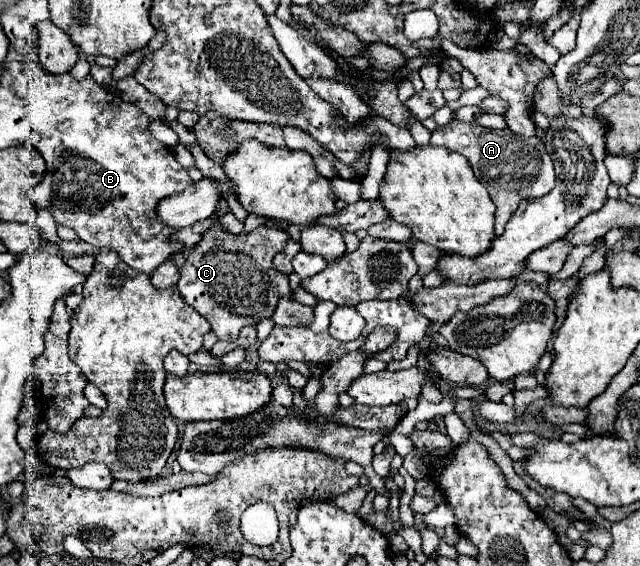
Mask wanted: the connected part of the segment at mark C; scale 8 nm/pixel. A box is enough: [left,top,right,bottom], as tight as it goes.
[169,214,293,340]

